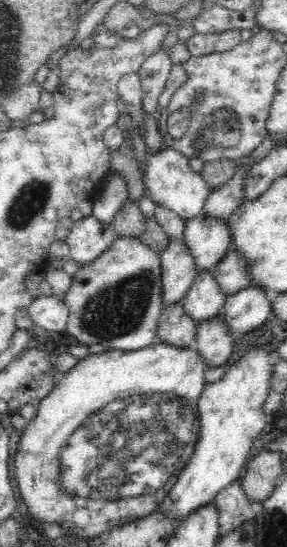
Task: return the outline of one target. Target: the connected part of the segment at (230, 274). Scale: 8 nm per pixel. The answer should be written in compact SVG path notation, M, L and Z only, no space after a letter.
M233 247L215 265L214 277L226 296L244 289L251 281L247 259Z

